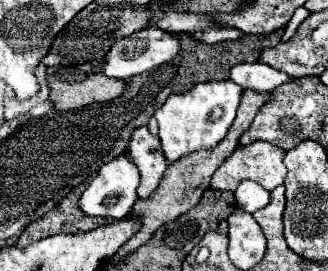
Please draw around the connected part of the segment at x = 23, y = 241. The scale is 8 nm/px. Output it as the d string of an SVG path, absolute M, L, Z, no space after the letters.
M71 191L55 209L45 213L39 221L27 225L27 229L17 239L17 247L27 247L39 239L57 233L85 233L99 225L107 225L105 217L87 217L77 209L77 193Z

